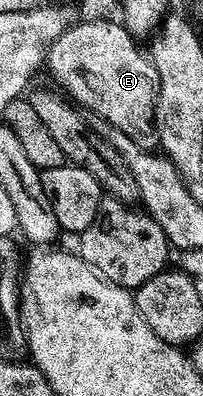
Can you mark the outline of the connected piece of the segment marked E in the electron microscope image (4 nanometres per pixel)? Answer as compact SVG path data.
M116 20L79 21L53 41L47 51L45 67L46 70L51 70L52 77L60 83L58 86L84 112L90 113L96 120L104 119L107 127L121 129L121 133L125 133L129 141L137 141L137 145L151 149L157 143L155 98L159 91L159 78L156 67L152 65L150 58L144 52L141 53L136 43L138 42L134 35Z

